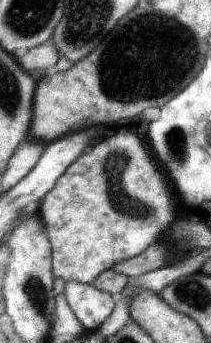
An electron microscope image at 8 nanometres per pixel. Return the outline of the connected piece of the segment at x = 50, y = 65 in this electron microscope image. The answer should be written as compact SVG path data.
M52 42L42 44L25 51L20 57L25 71L34 74L38 79L50 77L58 73L58 59L60 59L56 46Z

